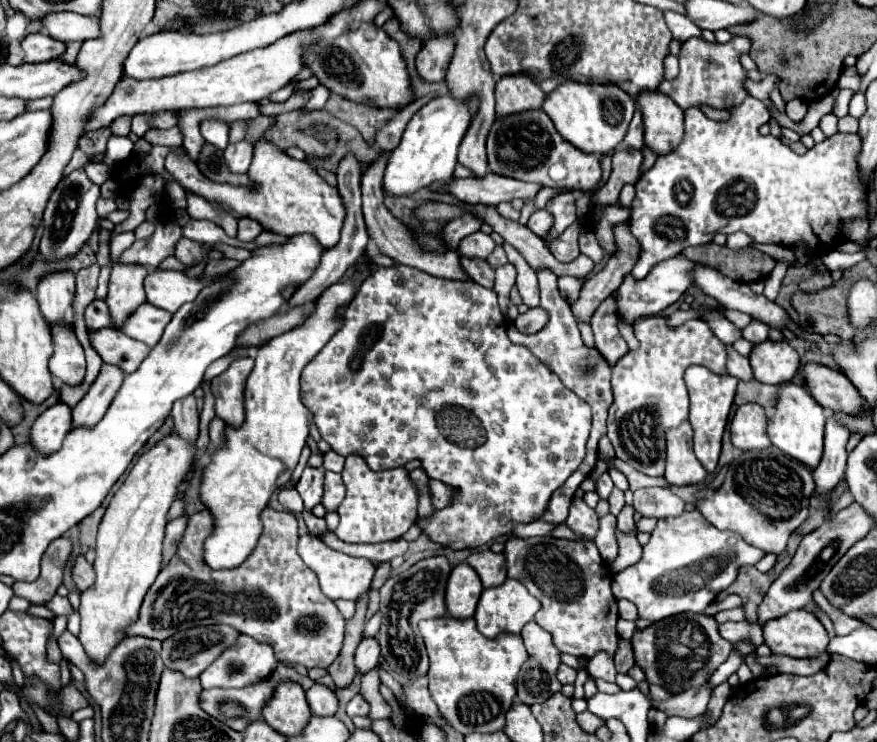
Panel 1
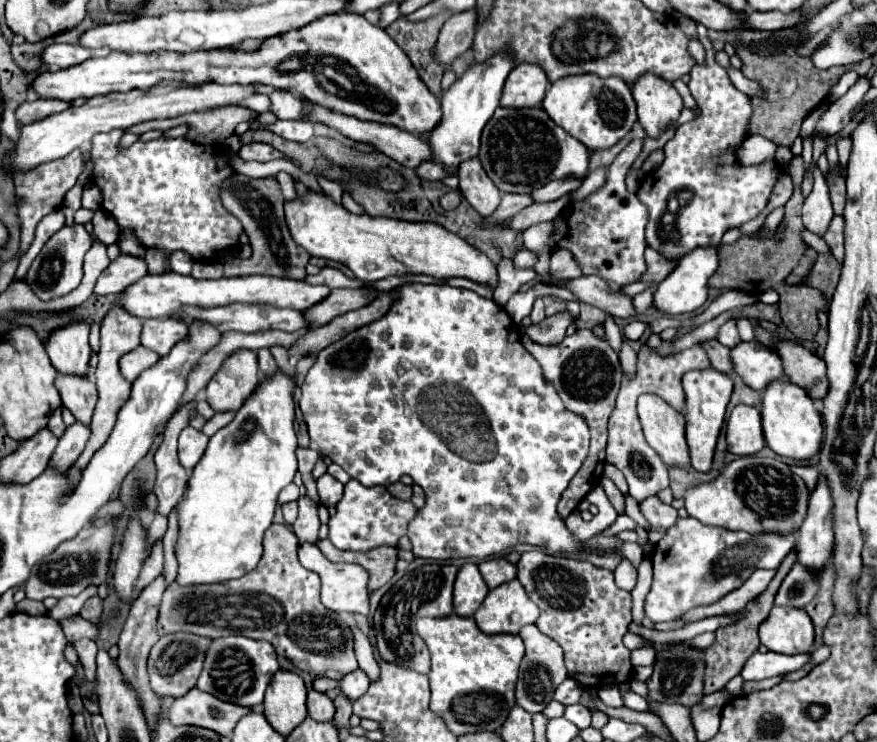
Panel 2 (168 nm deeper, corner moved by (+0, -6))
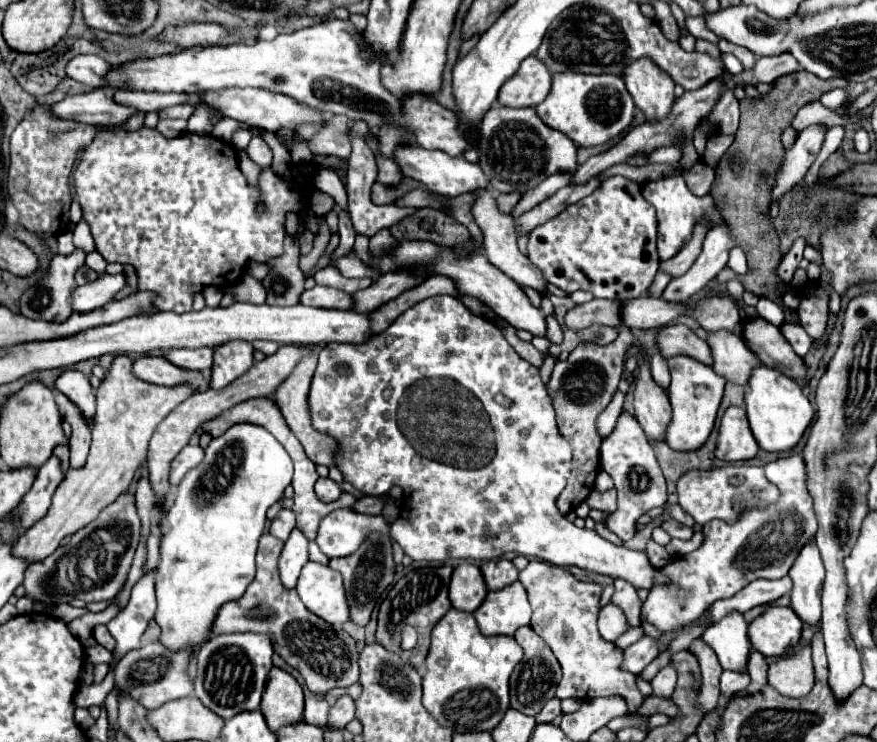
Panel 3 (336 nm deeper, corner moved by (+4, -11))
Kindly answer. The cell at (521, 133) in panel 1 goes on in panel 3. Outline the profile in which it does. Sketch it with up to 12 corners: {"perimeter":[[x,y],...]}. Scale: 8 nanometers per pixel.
{"perimeter":[[491,107],[481,169],[499,193],[575,171],[577,147],[533,107]]}

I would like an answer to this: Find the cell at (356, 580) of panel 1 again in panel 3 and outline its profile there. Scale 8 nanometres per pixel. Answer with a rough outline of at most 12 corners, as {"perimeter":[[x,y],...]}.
{"perimeter":[[309,561],[295,587],[331,625],[347,621],[343,577]]}

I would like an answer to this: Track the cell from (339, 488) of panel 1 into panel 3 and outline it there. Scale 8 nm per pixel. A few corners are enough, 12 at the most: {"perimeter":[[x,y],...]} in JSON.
{"perimeter":[[329,477],[315,483],[315,493],[321,501],[339,499],[339,483]]}

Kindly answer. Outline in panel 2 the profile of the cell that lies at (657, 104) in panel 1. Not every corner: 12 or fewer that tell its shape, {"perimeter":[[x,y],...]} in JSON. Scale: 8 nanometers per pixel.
{"perimeter":[[645,74],[631,90],[639,124],[659,138],[683,100],[671,82]]}

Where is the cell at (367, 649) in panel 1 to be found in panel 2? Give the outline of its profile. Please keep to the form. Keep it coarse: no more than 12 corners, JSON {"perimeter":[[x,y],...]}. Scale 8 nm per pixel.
{"perimeter":[[361,668],[341,680],[349,700],[367,692],[371,680]]}

